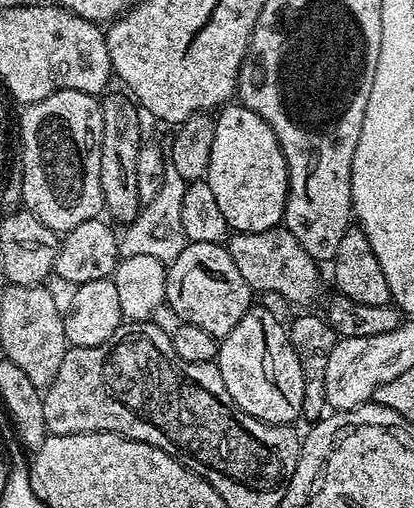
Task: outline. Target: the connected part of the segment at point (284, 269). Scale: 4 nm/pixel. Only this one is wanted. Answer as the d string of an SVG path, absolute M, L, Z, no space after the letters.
M283 225L271 227L258 233L237 231L229 234L226 246L234 265L238 265L238 273L242 273L242 277L246 277L248 286L252 288L253 292L269 291L272 295L281 295L288 303L312 303L319 297L320 271L316 268L319 267L317 260L312 259L310 253L306 253L306 249L302 249L302 245L298 245L294 233L290 233L287 227Z

